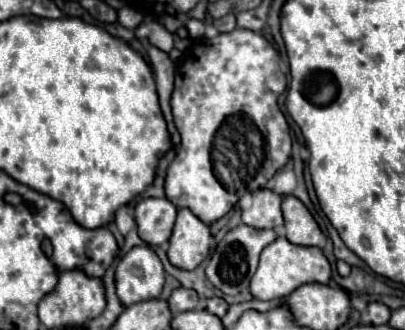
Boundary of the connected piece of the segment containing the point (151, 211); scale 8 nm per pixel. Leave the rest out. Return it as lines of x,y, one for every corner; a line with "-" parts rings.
148,197
136,205
134,211
138,235
148,245
162,245
170,239
176,221
176,207
168,199

